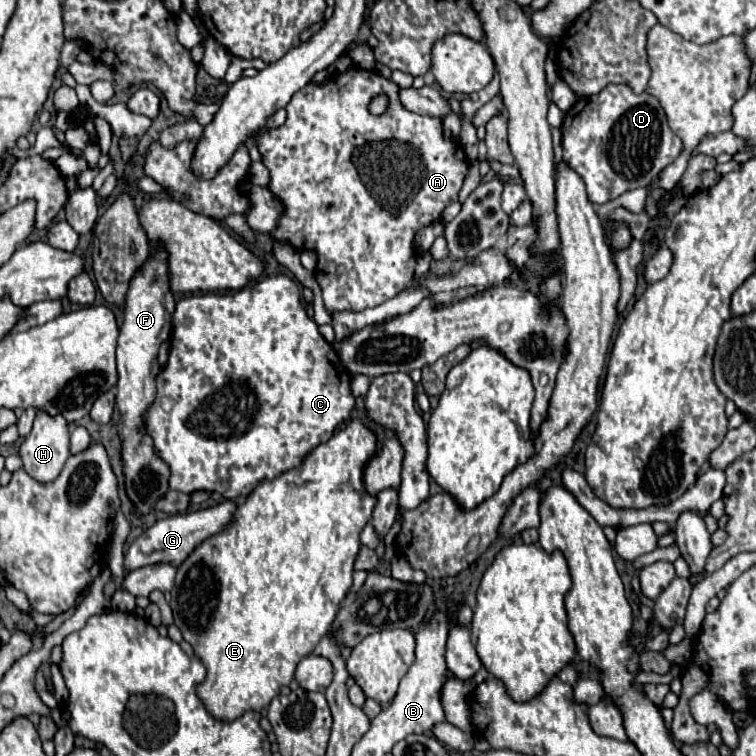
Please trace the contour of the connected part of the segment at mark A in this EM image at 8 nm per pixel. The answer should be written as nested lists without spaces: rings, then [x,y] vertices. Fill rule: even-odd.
[[[351,66],[339,80],[337,78],[329,78],[323,84],[307,84],[305,90],[299,90],[293,94],[291,102],[287,104],[287,120],[283,126],[273,128],[265,134],[259,136],[257,140],[257,148],[263,154],[263,164],[269,168],[271,172],[271,182],[269,182],[269,190],[283,202],[285,212],[281,214],[279,220],[279,228],[271,234],[273,240],[285,240],[289,242],[293,248],[297,250],[315,250],[319,256],[317,268],[315,268],[315,278],[321,286],[323,292],[323,300],[325,300],[325,308],[327,312],[335,312],[335,310],[363,310],[363,308],[371,308],[377,304],[383,304],[385,300],[391,300],[393,296],[397,296],[397,292],[405,290],[409,286],[409,282],[415,276],[415,246],[413,246],[413,236],[417,230],[421,230],[423,226],[429,226],[431,222],[441,220],[441,214],[445,210],[445,206],[449,206],[451,202],[457,200],[459,190],[463,186],[463,180],[467,176],[467,156],[463,152],[463,148],[459,148],[459,144],[455,146],[453,142],[443,138],[443,128],[441,128],[441,120],[439,118],[431,118],[431,116],[419,116],[409,112],[401,102],[399,102],[399,86],[393,80],[387,80],[383,76],[379,76],[375,70],[363,70],[359,66]],[[377,94],[387,94],[389,96],[389,108],[385,114],[381,116],[373,116],[367,110],[367,104],[373,96]]]

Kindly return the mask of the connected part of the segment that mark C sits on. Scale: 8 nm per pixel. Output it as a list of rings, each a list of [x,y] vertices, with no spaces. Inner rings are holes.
[[[275,274],[275,276],[265,276],[263,280],[245,286],[241,290],[217,292],[217,294],[191,294],[177,302],[173,314],[169,360],[165,368],[157,374],[157,398],[153,406],[147,410],[147,432],[155,442],[157,454],[171,466],[171,480],[169,480],[171,490],[179,490],[185,494],[207,490],[207,492],[219,492],[227,500],[239,500],[249,496],[261,480],[271,480],[277,474],[299,466],[303,456],[313,446],[333,436],[339,424],[349,418],[353,406],[355,406],[355,396],[351,392],[351,374],[343,368],[337,350],[321,336],[315,320],[307,316],[307,310],[301,304],[301,294],[297,284],[285,274]]]

